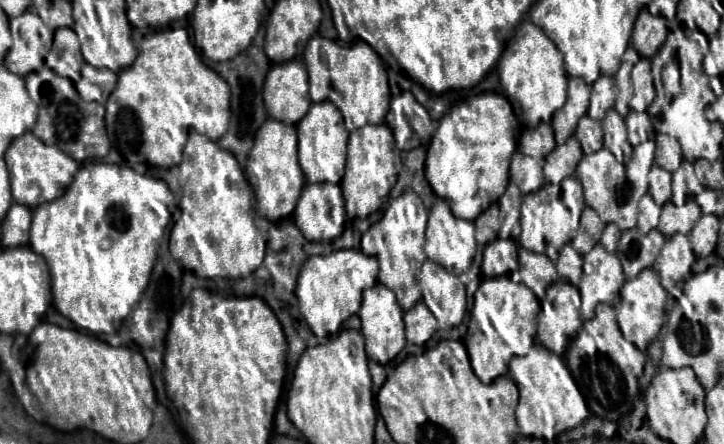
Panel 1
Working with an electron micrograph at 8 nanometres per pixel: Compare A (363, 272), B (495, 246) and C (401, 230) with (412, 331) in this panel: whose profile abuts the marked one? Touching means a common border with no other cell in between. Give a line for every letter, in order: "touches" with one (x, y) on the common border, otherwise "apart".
A: apart
B: apart
C: touches (412, 306)

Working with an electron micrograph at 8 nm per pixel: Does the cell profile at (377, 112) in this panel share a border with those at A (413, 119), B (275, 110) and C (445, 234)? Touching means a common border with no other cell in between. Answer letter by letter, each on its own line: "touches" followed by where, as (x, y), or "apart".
A: touches (388, 107)
B: touches (307, 78)
C: apart

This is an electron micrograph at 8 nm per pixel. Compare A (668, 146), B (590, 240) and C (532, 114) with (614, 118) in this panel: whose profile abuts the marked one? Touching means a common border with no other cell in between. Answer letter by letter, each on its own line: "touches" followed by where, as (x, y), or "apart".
A: apart
B: apart
C: apart

